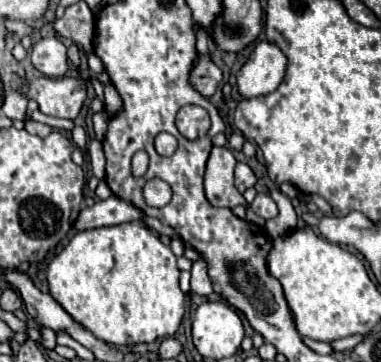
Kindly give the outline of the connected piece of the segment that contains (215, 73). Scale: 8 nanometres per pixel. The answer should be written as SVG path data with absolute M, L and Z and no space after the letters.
M198 29L196 31L196 39L198 39L198 43L196 43L196 47L198 47L198 63L192 69L190 83L204 97L210 97L216 91L220 79L222 79L222 71L210 61L210 55L208 55L210 39L208 39L208 35L202 29Z

